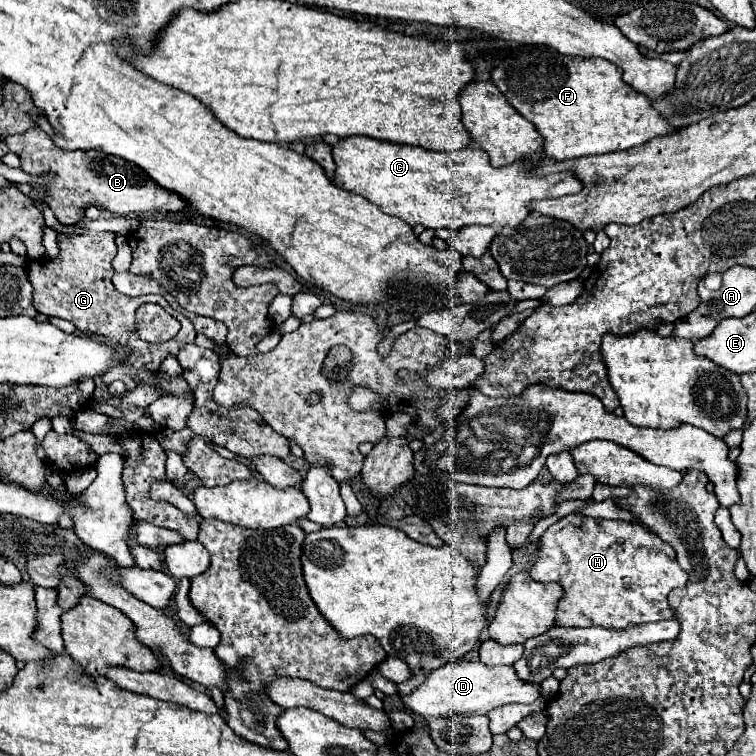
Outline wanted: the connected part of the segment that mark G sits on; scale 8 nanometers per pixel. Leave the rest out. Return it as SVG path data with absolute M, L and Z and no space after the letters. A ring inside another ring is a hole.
M105 231L105 233L85 233L85 235L75 235L75 237L63 237L59 241L59 255L55 259L43 257L39 261L29 261L27 275L35 283L33 307L37 309L37 313L45 313L47 317L67 319L85 335L99 335L103 339L109 339L111 343L121 345L123 349L129 351L127 361L131 361L135 369L157 369L163 359L167 359L169 355L177 355L181 345L185 343L195 343L199 347L219 353L217 345L211 339L203 341L201 335L193 329L191 321L183 313L171 309L169 303L161 295L145 295L145 297L121 295L111 283L111 277L115 273L111 267L111 261L115 253L117 253L117 247L115 247L113 233ZM143 303L157 303L169 315L173 315L181 323L179 335L161 345L141 341L137 335L137 325L135 325L135 311Z

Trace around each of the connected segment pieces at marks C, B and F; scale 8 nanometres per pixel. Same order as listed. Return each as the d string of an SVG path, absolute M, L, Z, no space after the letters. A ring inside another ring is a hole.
M347 137L347 139L341 139L337 145L333 145L333 161L335 161L335 177L333 177L333 183L345 191L351 191L351 193L357 193L361 197L365 197L367 201L375 203L383 213L391 215L391 217L399 217L403 221L407 221L409 225L423 225L423 227L429 227L429 229L439 229L439 227L447 227L451 229L453 233L459 231L461 227L465 225L495 225L495 227L517 227L527 215L529 215L529 203L535 201L535 199L553 199L553 197L563 197L563 195L571 195L571 193L579 193L581 191L581 181L577 177L573 177L571 173L553 173L553 175L547 175L547 177L535 177L531 173L533 165L523 165L521 161L513 163L513 165L507 165L507 167L491 167L489 163L489 157L483 149L473 149L473 147L467 147L467 149L461 149L461 151L453 151L453 153L447 153L447 151L427 151L423 147L413 147L413 145L391 145L387 141L375 141L375 139L369 139L369 137Z
M33 127L25 133L11 135L3 139L9 147L9 151L17 153L21 157L21 169L33 177L31 187L39 189L39 175L43 173L55 173L57 181L51 181L45 185L49 197L47 205L53 209L55 217L63 225L77 225L85 217L85 209L89 205L95 205L99 209L117 213L117 215L129 215L129 213L145 213L145 211L157 211L157 213L179 213L185 209L185 201L167 189L159 189L159 185L143 173L137 165L131 165L125 159L117 157L101 157L99 151L65 151L59 149L51 137L41 131L39 127Z
M525 45L519 49L519 61L493 69L491 81L537 127L545 139L545 153L555 161L623 151L677 131L645 95L621 79L619 67L603 59L565 57L547 47Z

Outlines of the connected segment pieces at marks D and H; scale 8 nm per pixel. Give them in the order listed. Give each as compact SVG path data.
M459 661L453 665L429 671L425 681L413 689L411 695L401 695L401 703L425 721L431 717L455 717L455 715L485 715L495 707L509 703L533 703L541 695L541 687L535 683L523 683L513 667L487 667L483 663Z
M571 513L559 523L551 525L541 537L541 549L537 553L531 577L539 583L555 581L565 589L565 597L557 607L559 627L605 627L605 629L627 629L641 623L653 623L673 619L673 609L667 603L667 595L675 587L687 585L687 573L675 561L671 545L661 541L657 535L643 529L639 523L593 519Z

